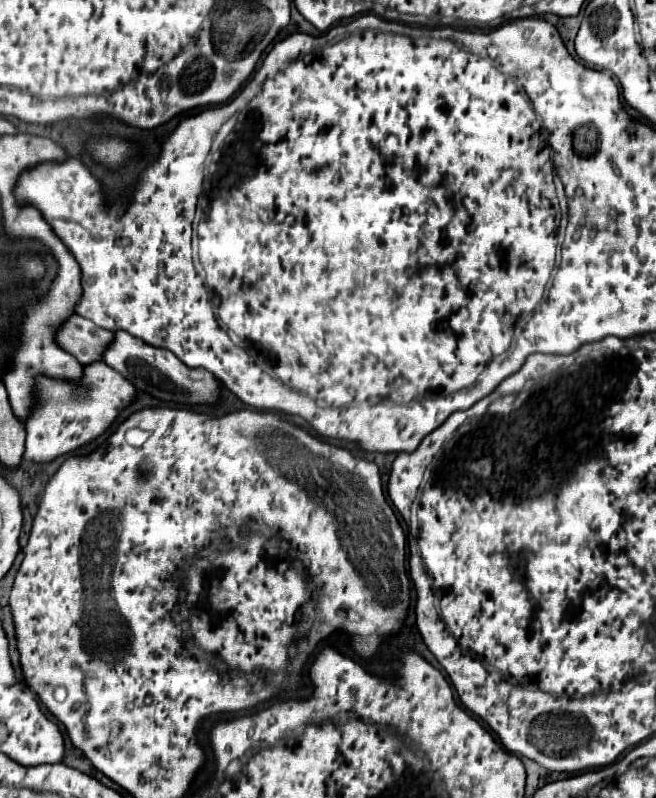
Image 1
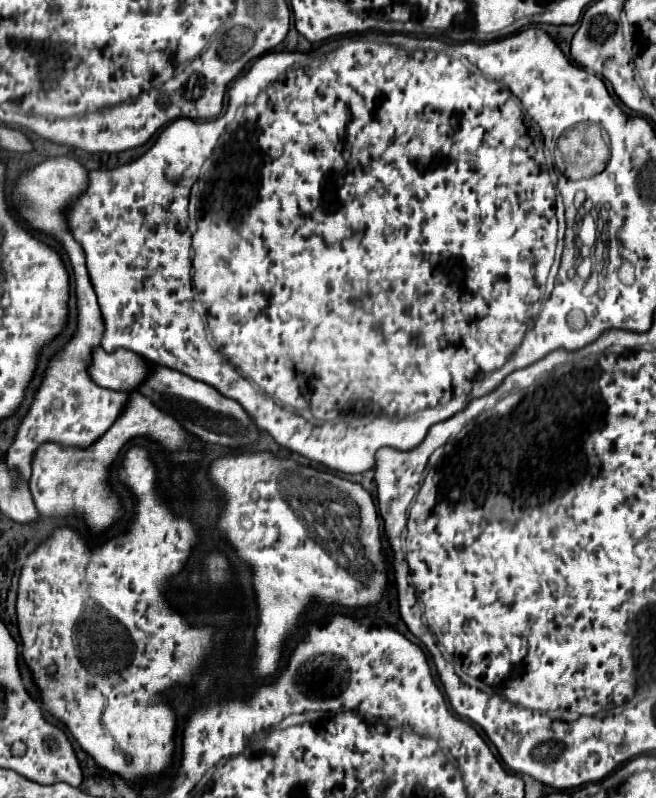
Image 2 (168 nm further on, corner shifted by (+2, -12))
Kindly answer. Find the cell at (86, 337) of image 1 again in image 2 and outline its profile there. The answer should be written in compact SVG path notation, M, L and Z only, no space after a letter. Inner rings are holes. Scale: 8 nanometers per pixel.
M102 347L92 349L88 375L100 387L114 391L134 391L146 379L146 373L148 365L132 351L116 349L108 353Z

